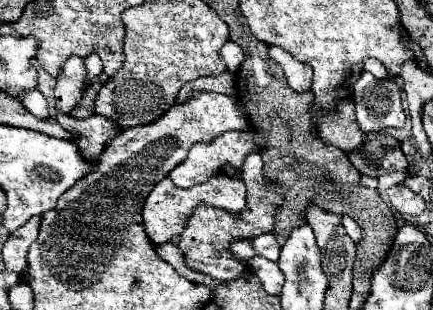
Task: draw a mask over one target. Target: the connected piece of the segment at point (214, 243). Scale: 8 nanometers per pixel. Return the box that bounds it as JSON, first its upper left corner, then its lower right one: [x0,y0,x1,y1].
[179,155,283,281]

